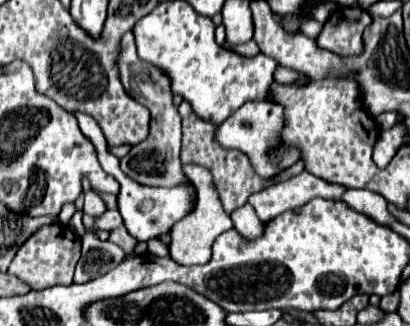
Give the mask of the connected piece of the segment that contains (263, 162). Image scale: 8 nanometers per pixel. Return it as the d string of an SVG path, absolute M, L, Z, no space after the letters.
M247 102L243 104L235 114L231 114L231 118L227 118L225 122L221 122L215 130L215 140L225 146L225 148L237 148L241 152L245 152L251 160L253 170L261 176L261 178L271 178L275 174L279 174L281 170L289 168L293 162L299 160L299 154L295 154L295 150L291 150L291 154L287 154L287 158L283 158L279 164L273 164L267 156L269 148L277 142L279 130L283 126L283 106L281 104L271 104L271 102Z

